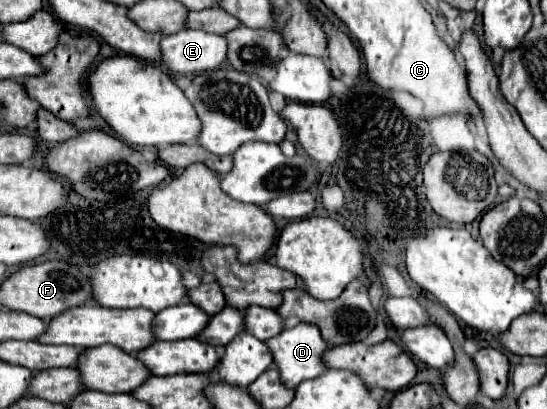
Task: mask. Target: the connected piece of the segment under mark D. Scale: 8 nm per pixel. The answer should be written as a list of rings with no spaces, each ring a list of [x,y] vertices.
[[[296,324],[294,328],[284,328],[278,336],[268,340],[266,344],[274,354],[280,378],[288,388],[296,388],[300,382],[318,378],[320,374],[324,374],[324,370],[328,370],[328,366],[324,364],[324,352],[328,344],[324,342],[324,338],[320,338],[320,330],[316,330],[316,326],[312,324]]]

